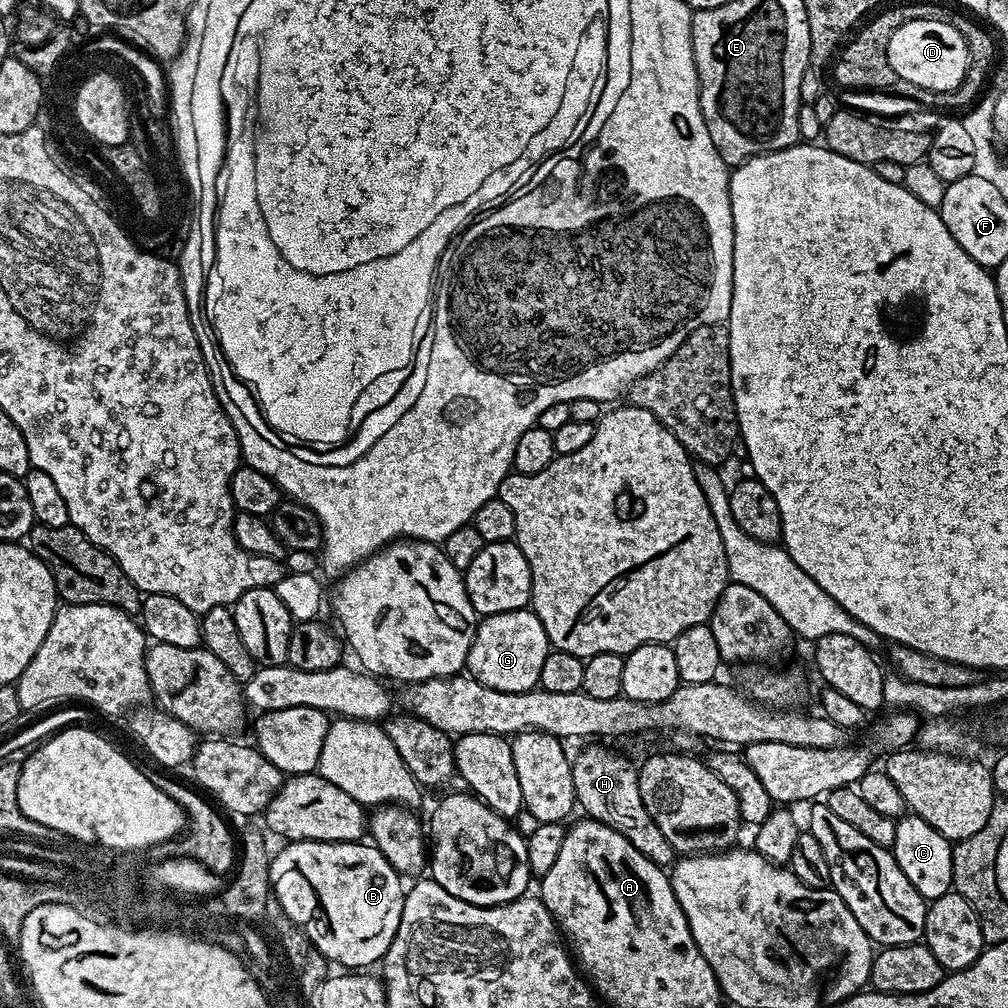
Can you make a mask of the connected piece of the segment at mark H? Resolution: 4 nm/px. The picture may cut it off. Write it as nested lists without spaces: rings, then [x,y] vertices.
[[[584,748],[572,760],[572,777],[574,778],[576,803],[581,809],[584,807],[588,811],[585,813],[591,819],[602,822],[606,826],[610,826],[618,834],[622,834],[622,838],[626,838],[626,842],[630,842],[630,846],[634,846],[634,850],[646,854],[646,858],[650,858],[650,862],[668,866],[677,859],[678,853],[666,840],[665,835],[658,830],[653,818],[650,818],[649,811],[642,804],[642,797],[638,790],[638,768],[635,763],[632,765],[630,761],[623,760],[620,756],[611,756],[608,752],[595,752],[592,748]]]

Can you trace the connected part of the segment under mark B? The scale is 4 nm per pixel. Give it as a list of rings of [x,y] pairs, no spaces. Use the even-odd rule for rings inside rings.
[[[294,840],[283,845],[284,849],[280,853],[273,855],[270,860],[270,878],[272,879],[272,890],[275,891],[282,887],[282,882],[286,879],[284,868],[297,868],[299,879],[305,880],[314,888],[317,895],[319,908],[316,912],[316,917],[307,929],[306,935],[312,941],[312,945],[320,951],[329,961],[341,964],[341,969],[344,970],[368,970],[371,964],[379,965],[383,961],[384,955],[390,950],[390,942],[394,942],[396,931],[398,930],[398,922],[402,918],[402,906],[404,905],[404,894],[406,891],[405,885],[400,885],[402,881],[401,873],[395,872],[390,866],[390,862],[386,862],[386,858],[368,842],[353,842],[351,844],[335,844],[329,840]]]

